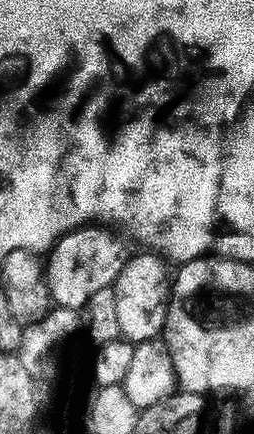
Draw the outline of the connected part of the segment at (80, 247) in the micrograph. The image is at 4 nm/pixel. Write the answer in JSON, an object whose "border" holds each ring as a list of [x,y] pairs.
{"border":[[[80,228],[72,230],[66,237],[55,243],[49,256],[51,263],[49,261],[46,263],[45,273],[47,275],[47,286],[51,289],[51,301],[56,307],[76,312],[82,311],[93,295],[101,292],[101,288],[111,286],[118,278],[125,261],[125,253],[123,254],[122,248],[117,243],[111,242],[110,238],[99,230],[102,229]]]}

